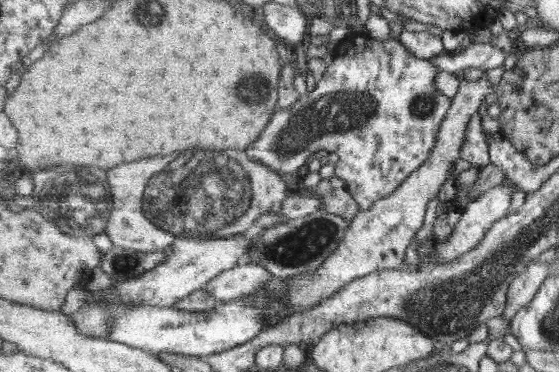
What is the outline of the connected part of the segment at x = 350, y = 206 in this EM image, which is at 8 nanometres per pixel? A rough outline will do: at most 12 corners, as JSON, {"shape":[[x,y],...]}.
{"shape":[[339,177],[307,189],[320,195],[329,214],[349,223],[359,212],[348,185]]}

